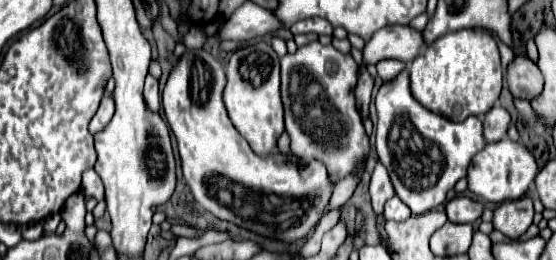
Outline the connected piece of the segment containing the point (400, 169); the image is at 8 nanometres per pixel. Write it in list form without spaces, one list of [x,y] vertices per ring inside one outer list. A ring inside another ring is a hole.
[[[403,69],[395,79],[383,81],[375,95],[375,105],[377,105],[377,125],[375,125],[375,135],[377,135],[377,155],[383,161],[383,165],[389,171],[389,177],[393,181],[397,197],[411,209],[411,213],[421,215],[437,205],[445,203],[447,193],[455,187],[459,179],[467,175],[467,169],[473,161],[473,157],[485,149],[485,137],[483,137],[483,125],[479,117],[467,117],[461,123],[453,123],[429,109],[425,109],[411,93],[409,89],[409,69]]]

